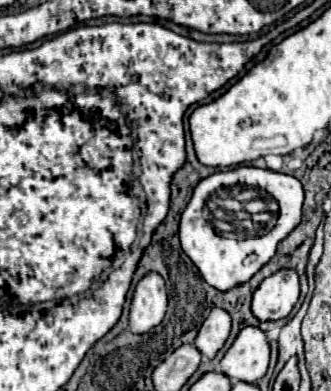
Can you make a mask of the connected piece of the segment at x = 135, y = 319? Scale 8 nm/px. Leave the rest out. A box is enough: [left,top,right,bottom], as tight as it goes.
[130,274,168,334]

